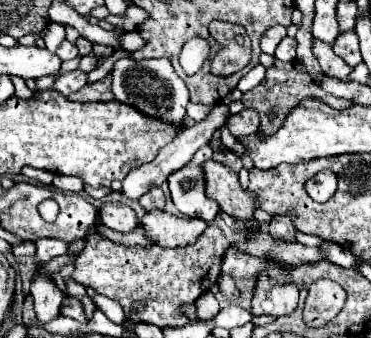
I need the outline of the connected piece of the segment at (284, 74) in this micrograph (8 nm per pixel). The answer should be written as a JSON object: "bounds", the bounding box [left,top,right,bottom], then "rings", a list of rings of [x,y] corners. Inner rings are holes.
{"bounds":[242,60,352,138],"rings":[[[274,60],[274,66],[270,66],[270,68],[266,70],[266,78],[264,78],[256,88],[252,88],[250,92],[246,92],[246,94],[242,96],[242,104],[244,104],[246,108],[250,108],[250,110],[256,110],[256,112],[260,114],[260,130],[258,130],[258,134],[260,134],[262,138],[268,138],[268,136],[272,136],[272,134],[282,126],[282,122],[284,122],[284,118],[290,114],[290,110],[294,110],[302,100],[308,100],[308,98],[320,100],[320,102],[328,104],[328,106],[334,108],[334,110],[342,110],[342,108],[352,106],[352,102],[342,100],[342,98],[336,98],[336,96],[324,92],[320,86],[316,86],[316,84],[312,82],[312,78],[308,76],[306,68],[304,68],[298,60],[292,60],[292,62]],[[270,110],[276,112],[276,118],[274,118],[272,122],[268,120],[268,112],[270,112]]]}

